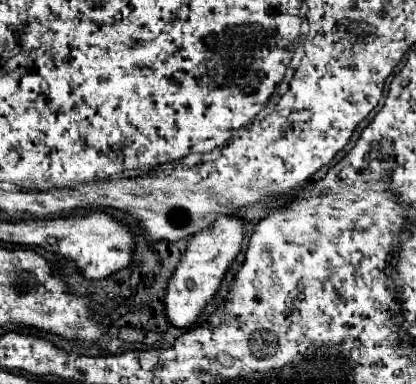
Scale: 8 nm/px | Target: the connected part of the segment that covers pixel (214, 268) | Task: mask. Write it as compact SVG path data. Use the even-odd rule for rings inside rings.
M222 215L218 217L208 229L196 233L184 257L180 259L166 291L166 315L168 321L180 329L192 327L204 309L214 301L214 295L218 293L228 267L234 263L242 249L242 239L244 239L244 221L234 215Z

